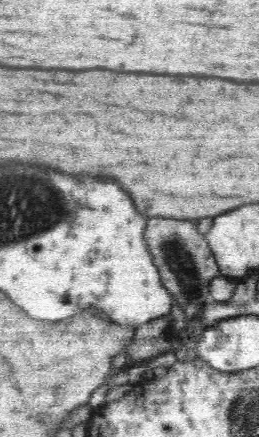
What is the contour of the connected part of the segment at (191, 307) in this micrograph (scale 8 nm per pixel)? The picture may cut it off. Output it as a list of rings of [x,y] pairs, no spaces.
[[[159,216],[148,218],[143,235],[163,287],[170,293],[174,303],[184,309],[187,322],[195,319],[201,309],[212,301],[209,295],[209,281],[220,276],[219,266],[212,256],[206,237],[199,233],[196,224],[191,221]]]

